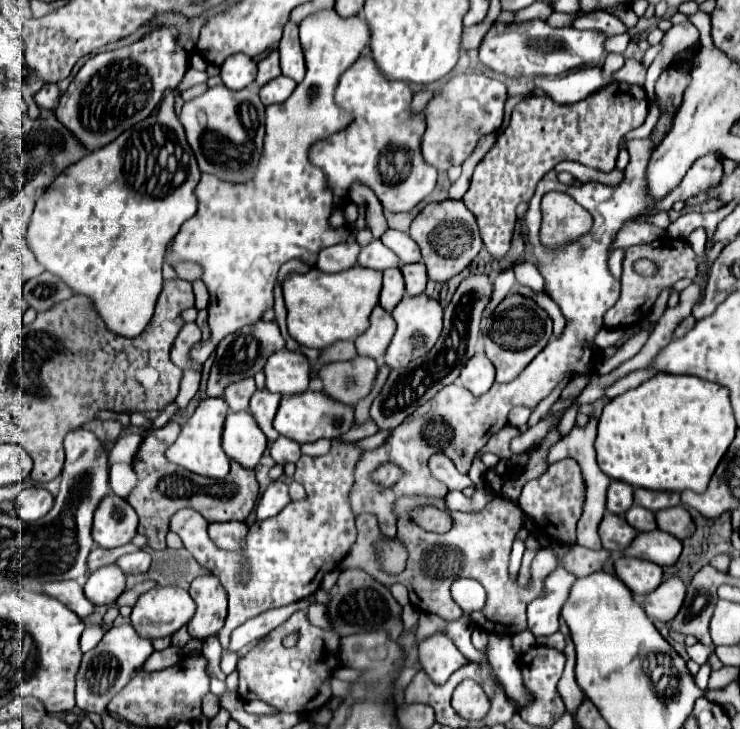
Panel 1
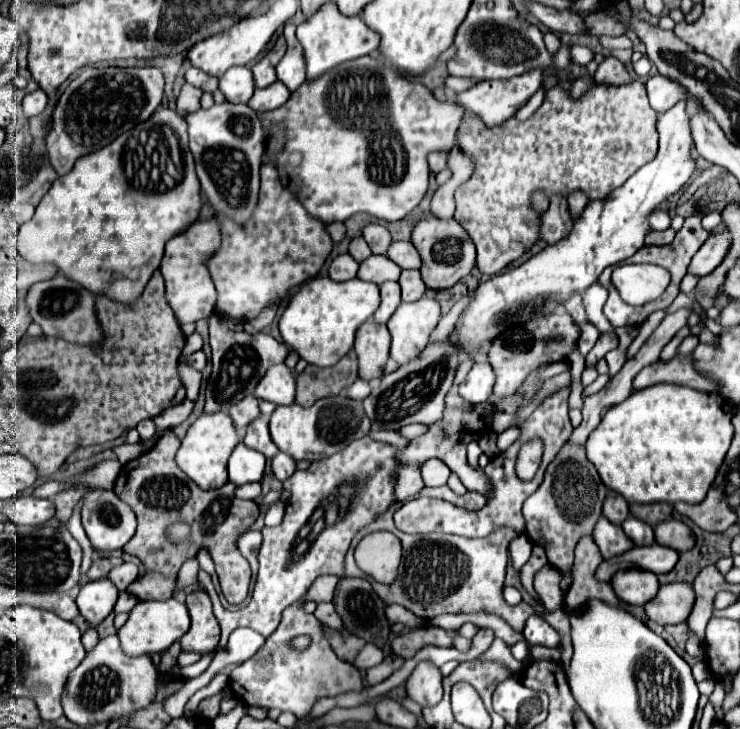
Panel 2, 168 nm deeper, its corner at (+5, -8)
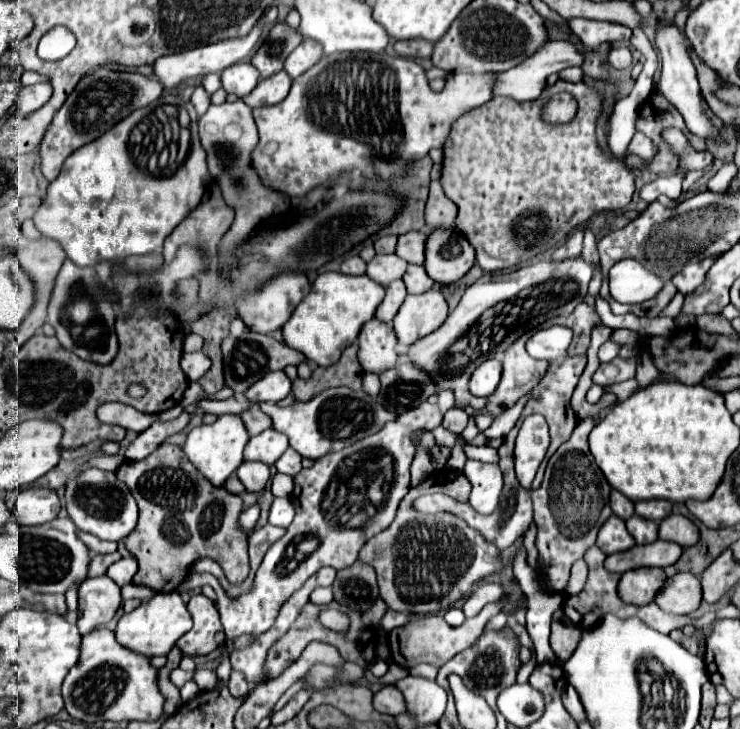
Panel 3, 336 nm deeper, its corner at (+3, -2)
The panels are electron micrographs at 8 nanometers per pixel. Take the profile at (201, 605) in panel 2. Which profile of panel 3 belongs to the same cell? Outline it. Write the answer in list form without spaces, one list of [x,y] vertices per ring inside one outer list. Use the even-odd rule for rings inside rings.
[[[199,593],[189,599],[187,609],[193,617],[193,629],[187,631],[177,641],[177,647],[191,657],[207,655],[217,647],[221,647],[225,643],[225,635],[223,635],[223,625],[219,621],[215,603],[203,593]]]

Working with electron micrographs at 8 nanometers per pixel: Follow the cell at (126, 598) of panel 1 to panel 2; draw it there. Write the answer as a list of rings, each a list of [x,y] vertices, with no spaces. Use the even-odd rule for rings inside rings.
[[[175,433],[163,435],[163,439],[147,453],[143,453],[139,459],[129,461],[123,465],[113,491],[119,499],[131,505],[131,509],[137,515],[137,533],[133,539],[123,547],[125,553],[135,555],[145,565],[145,575],[135,579],[131,587],[127,589],[133,593],[139,601],[147,599],[169,599],[175,589],[175,579],[181,569],[181,565],[195,557],[197,551],[207,549],[215,571],[219,575],[221,591],[229,591],[229,597],[225,597],[229,603],[243,603],[249,593],[249,579],[251,569],[247,559],[237,549],[237,539],[255,523],[259,515],[259,507],[255,501],[241,501],[235,497],[235,485],[229,481],[219,489],[203,491],[197,487],[175,463],[175,453],[179,449],[179,439]],[[173,523],[187,523],[191,527],[191,535],[187,541],[171,543],[167,539],[167,529]]]

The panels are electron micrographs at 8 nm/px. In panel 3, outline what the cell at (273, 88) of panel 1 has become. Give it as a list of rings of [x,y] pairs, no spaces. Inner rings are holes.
[[[285,71],[275,73],[273,77],[261,79],[257,87],[243,99],[249,107],[265,107],[265,105],[277,105],[281,99],[287,97],[291,87],[291,77]]]

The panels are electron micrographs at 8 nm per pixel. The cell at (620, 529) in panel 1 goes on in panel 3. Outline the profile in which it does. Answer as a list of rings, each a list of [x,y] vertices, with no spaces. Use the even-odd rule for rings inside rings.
[[[611,515],[609,521],[605,521],[605,525],[601,525],[601,529],[599,529],[597,545],[599,545],[599,549],[603,553],[611,555],[611,553],[631,549],[635,545],[635,541],[629,535],[629,531],[625,529],[625,521],[615,517],[615,515]]]

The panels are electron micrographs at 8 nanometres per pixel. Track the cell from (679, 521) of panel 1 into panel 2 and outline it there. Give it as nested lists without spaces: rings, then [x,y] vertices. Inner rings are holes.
[[[667,519],[655,527],[655,543],[681,551],[691,551],[695,547],[693,531],[677,519]]]

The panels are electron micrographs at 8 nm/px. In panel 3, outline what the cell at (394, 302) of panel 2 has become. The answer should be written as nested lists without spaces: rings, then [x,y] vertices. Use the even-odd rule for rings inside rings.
[[[401,279],[389,283],[389,285],[387,285],[387,295],[385,295],[383,303],[377,307],[375,317],[377,317],[379,321],[385,321],[385,323],[393,321],[393,317],[397,315],[401,303],[405,301],[405,295],[407,295],[407,293],[405,293],[405,283],[403,283]]]

